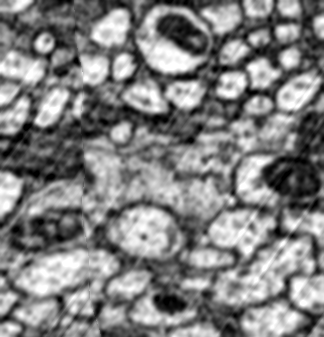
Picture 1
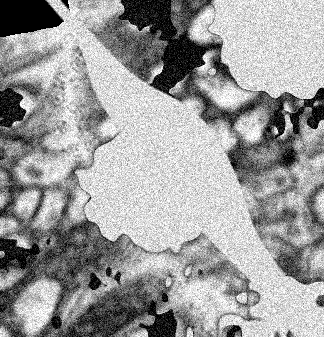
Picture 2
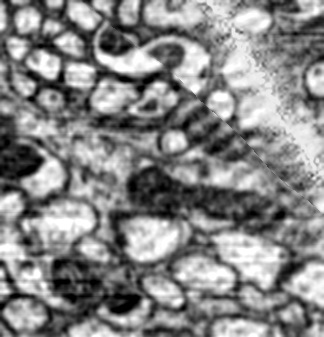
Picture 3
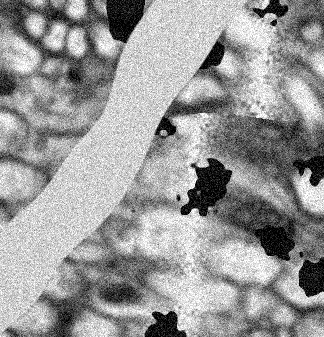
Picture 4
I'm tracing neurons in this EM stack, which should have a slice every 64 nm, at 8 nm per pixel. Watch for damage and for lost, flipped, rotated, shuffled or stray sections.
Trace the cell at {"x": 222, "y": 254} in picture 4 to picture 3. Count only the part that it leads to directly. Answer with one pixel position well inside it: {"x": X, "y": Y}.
{"x": 260, "y": 262}

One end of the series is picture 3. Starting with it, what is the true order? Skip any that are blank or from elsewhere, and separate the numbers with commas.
3, 1, 4, 2

